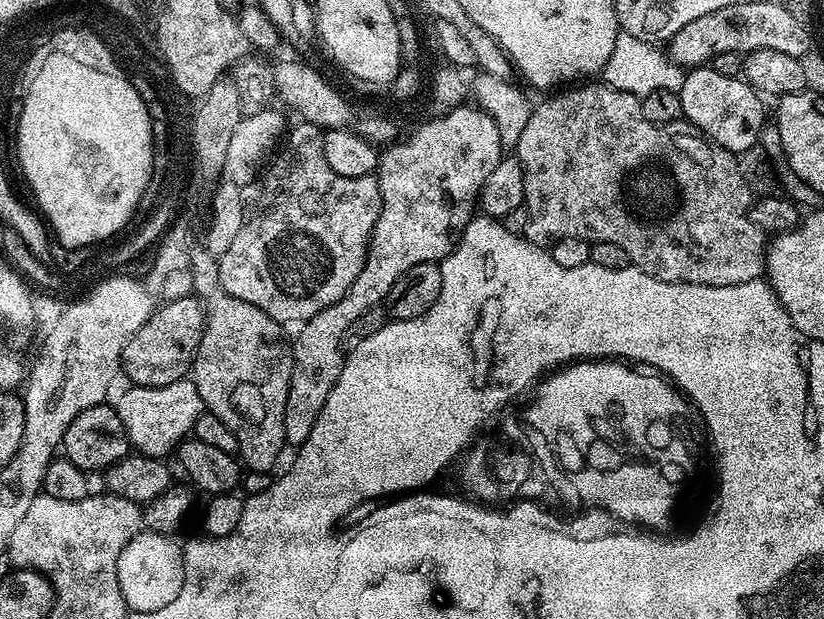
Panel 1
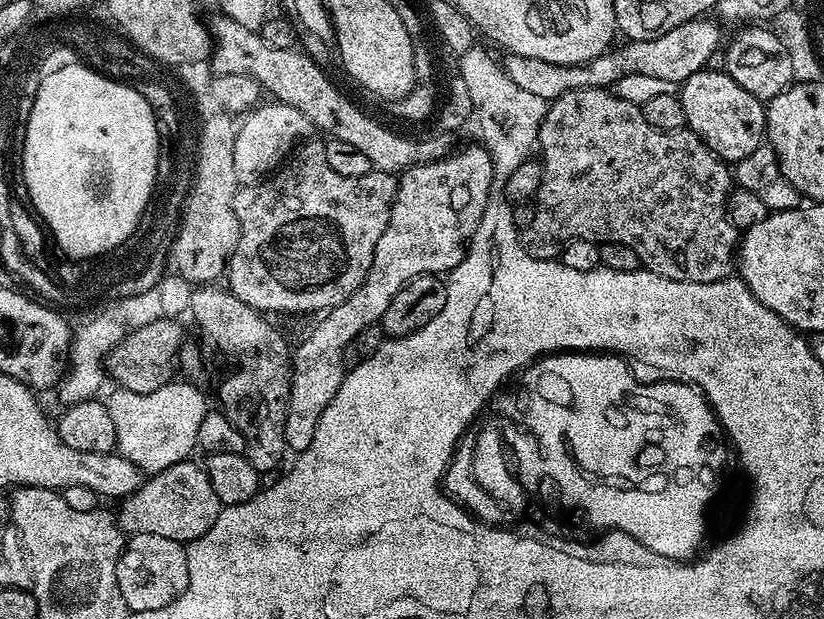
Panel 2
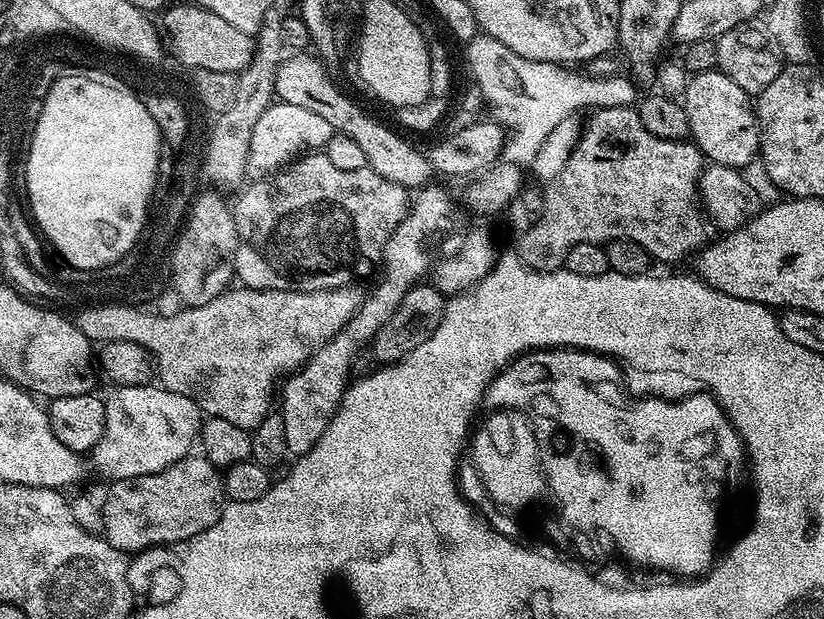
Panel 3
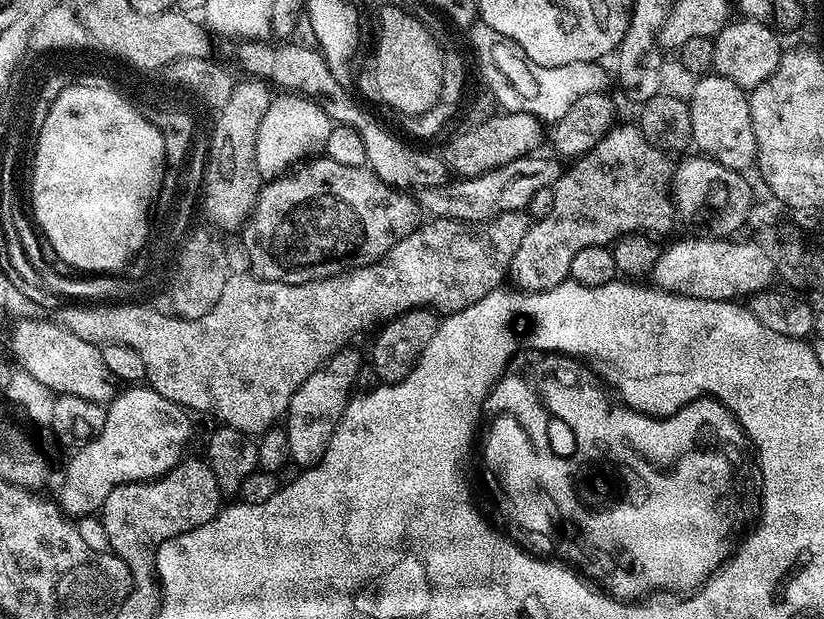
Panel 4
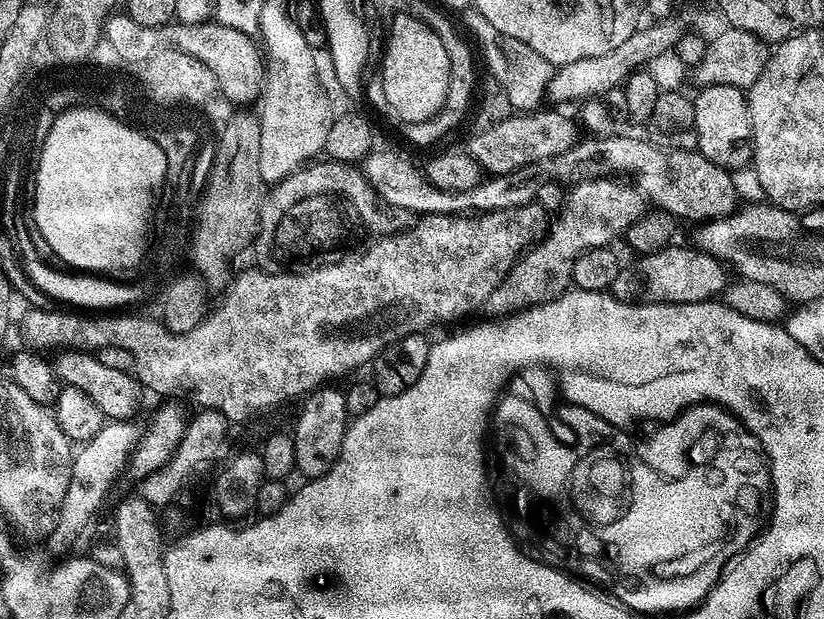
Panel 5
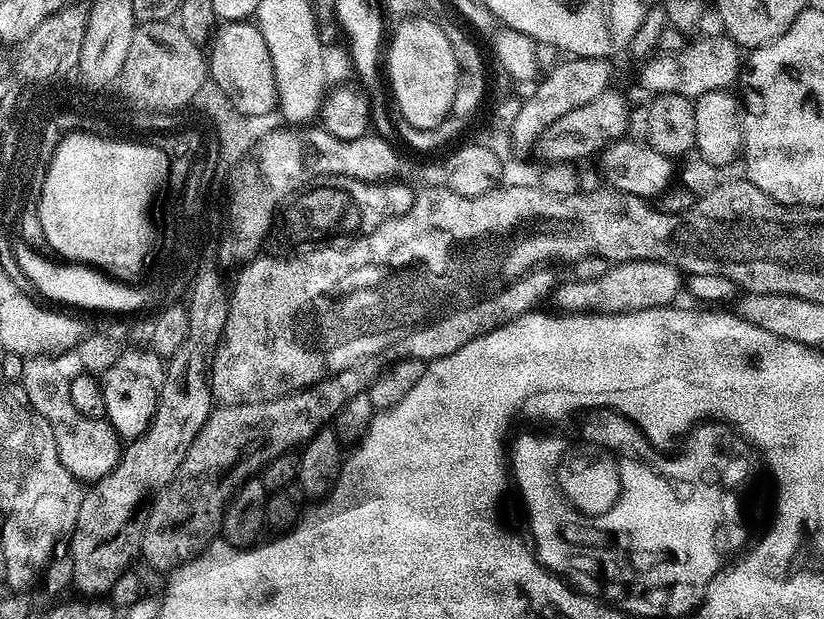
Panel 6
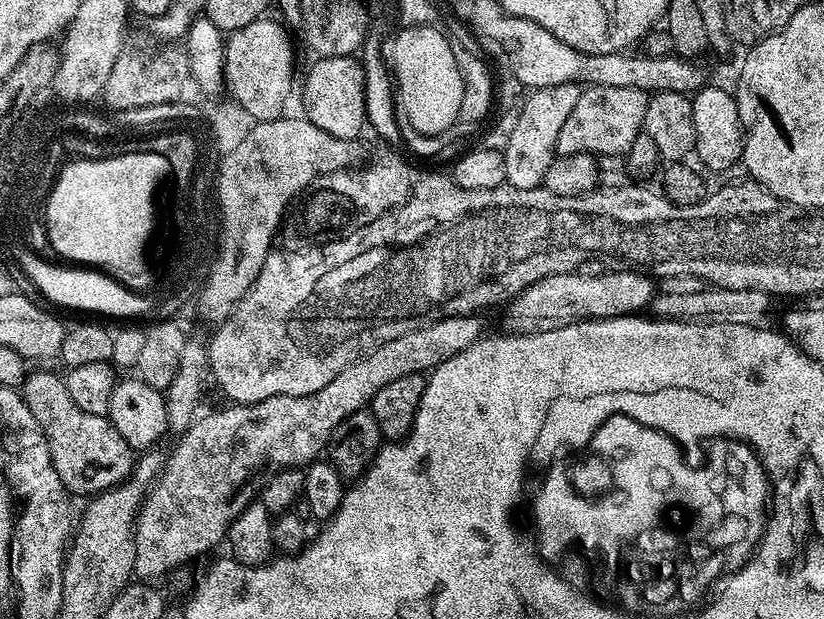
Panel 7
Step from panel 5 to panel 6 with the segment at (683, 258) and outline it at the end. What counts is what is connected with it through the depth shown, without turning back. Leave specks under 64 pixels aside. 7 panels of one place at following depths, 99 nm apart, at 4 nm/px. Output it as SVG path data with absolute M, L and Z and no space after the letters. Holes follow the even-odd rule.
M622 260L613 263L602 274L602 278L593 280L569 279L569 284L561 283L554 293L554 300L561 304L565 313L569 312L637 312L651 308L666 308L673 303L672 300L679 294L680 288L685 287L686 280L680 269L673 264L658 262L657 260Z

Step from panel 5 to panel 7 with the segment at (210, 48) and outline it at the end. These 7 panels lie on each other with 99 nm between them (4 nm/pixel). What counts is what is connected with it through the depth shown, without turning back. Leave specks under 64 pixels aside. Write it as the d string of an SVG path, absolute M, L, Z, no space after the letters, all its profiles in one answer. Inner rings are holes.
M261 18L231 33L224 41L224 65L228 67L228 81L225 84L234 91L249 112L256 113L263 120L281 119L288 91L292 88L292 46L287 34L274 21Z

